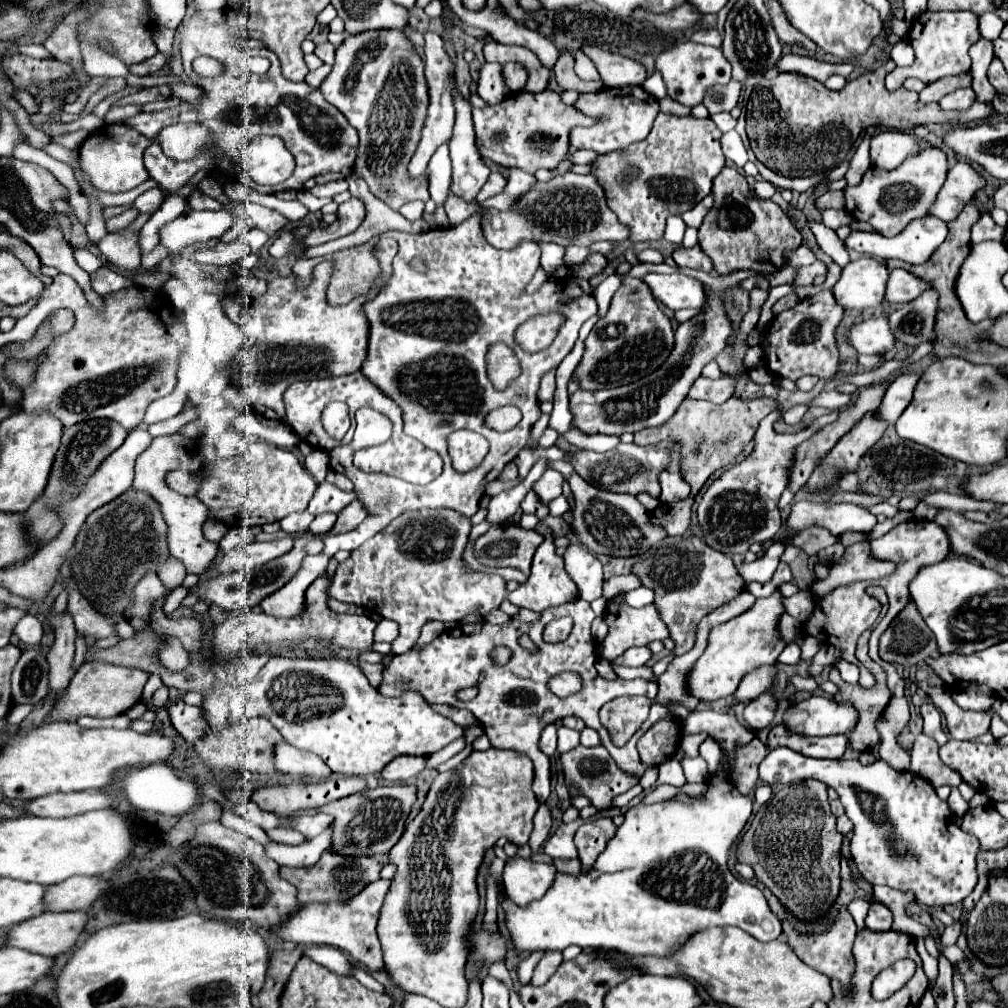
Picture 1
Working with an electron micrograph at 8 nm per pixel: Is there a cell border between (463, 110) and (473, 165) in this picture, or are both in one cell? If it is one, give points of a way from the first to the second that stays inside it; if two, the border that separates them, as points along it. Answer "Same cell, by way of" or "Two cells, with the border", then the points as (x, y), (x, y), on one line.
Same cell, by way of (463, 138)

